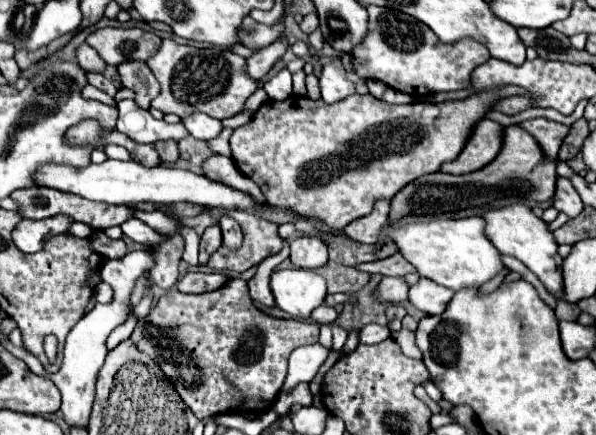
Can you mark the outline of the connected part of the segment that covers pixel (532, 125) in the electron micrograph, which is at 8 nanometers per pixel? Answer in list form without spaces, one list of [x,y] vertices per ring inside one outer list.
[[[546,118],[526,120],[520,126],[524,126],[524,130],[534,136],[534,140],[538,142],[546,160],[554,160],[558,156],[560,138],[564,138],[564,134],[568,132],[568,126],[558,124],[558,122],[550,122]]]

